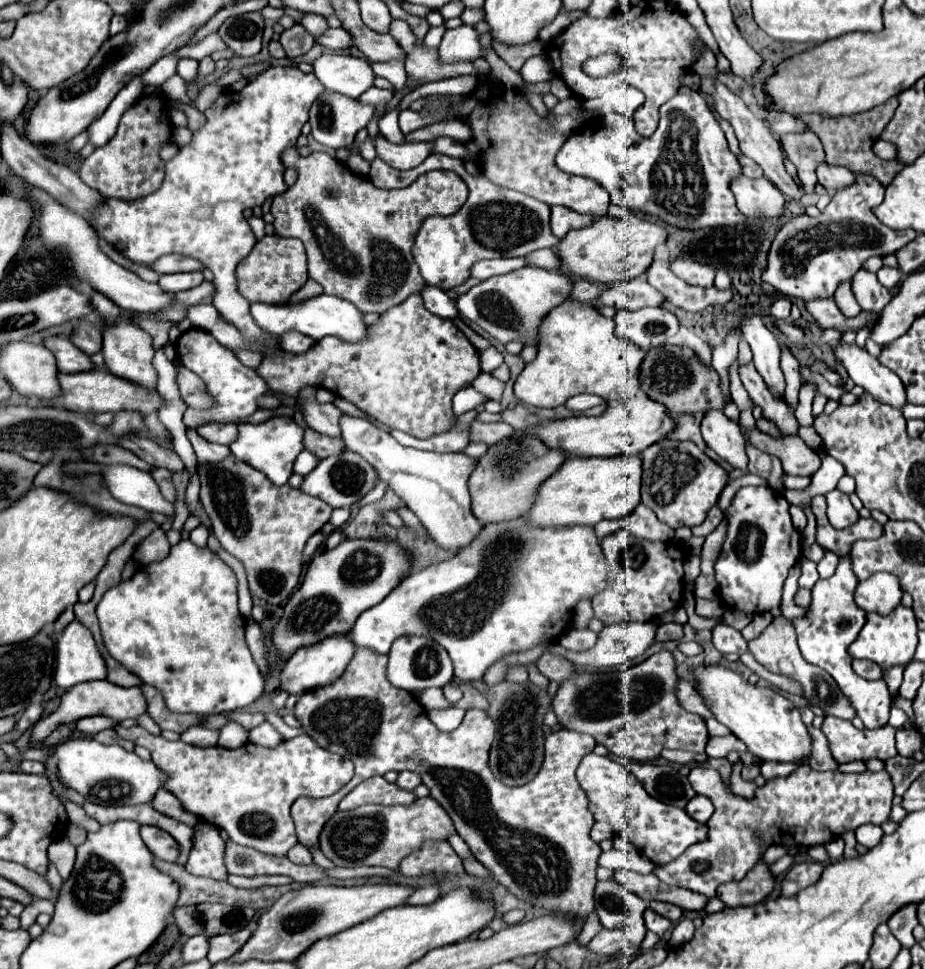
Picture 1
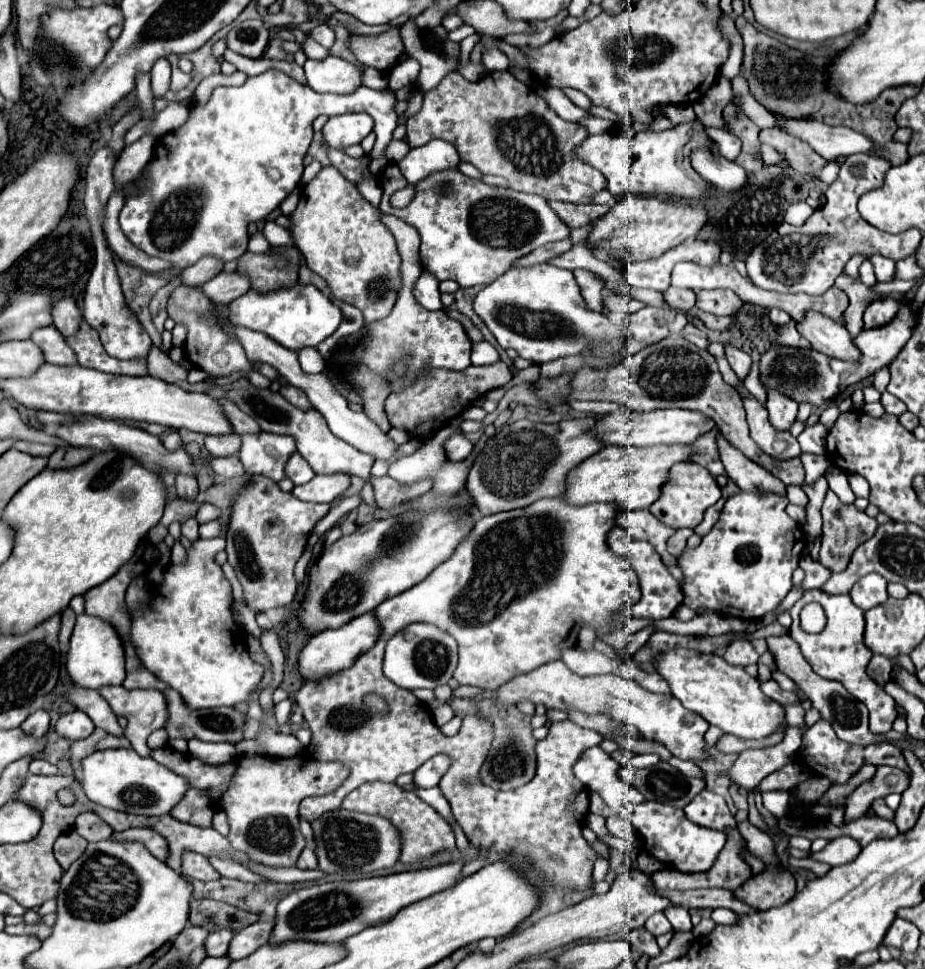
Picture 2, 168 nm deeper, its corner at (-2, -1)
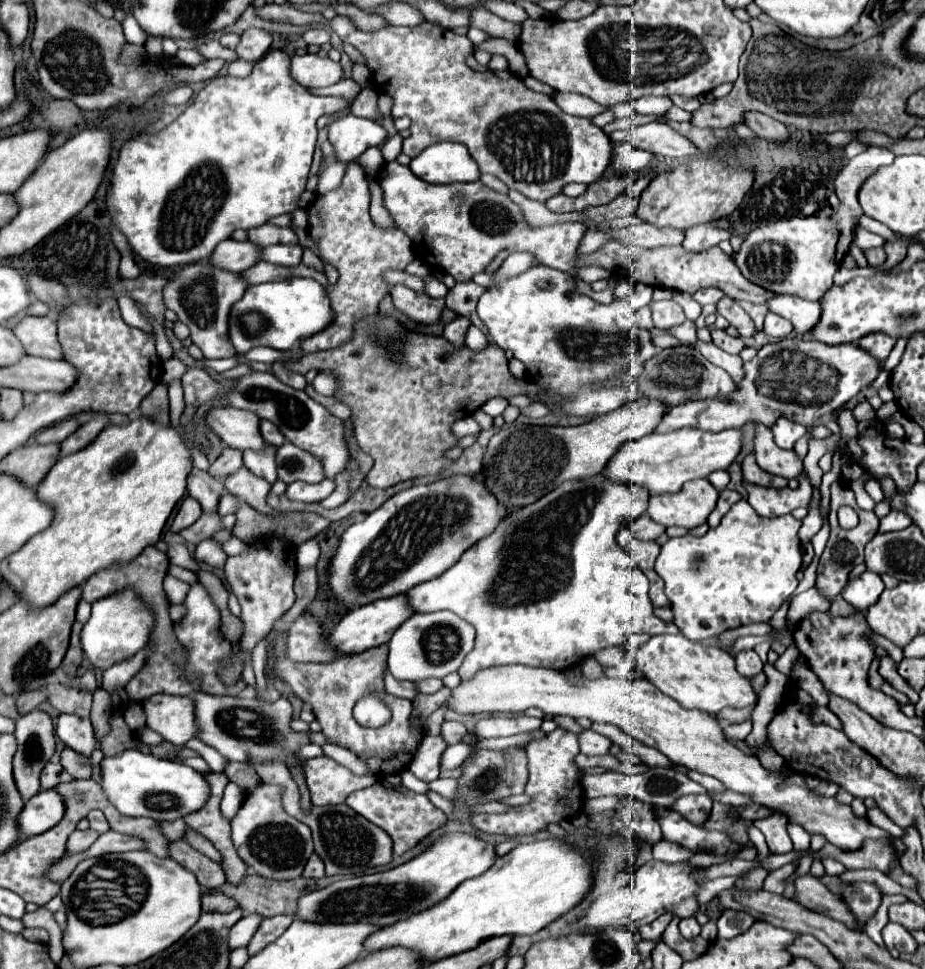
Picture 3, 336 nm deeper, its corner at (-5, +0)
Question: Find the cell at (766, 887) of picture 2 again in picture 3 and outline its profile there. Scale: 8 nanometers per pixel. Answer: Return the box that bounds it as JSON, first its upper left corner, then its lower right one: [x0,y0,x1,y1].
[793,875,857,929]

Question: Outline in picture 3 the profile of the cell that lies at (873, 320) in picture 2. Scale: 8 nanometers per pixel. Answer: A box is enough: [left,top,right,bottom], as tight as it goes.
[857,333,895,361]

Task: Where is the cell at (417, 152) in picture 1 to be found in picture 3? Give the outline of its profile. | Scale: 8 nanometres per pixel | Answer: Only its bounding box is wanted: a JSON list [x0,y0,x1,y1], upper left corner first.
[411,141,479,183]

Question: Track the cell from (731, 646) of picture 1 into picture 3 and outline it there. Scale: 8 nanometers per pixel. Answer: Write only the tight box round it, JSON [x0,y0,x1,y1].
[735,649,763,677]

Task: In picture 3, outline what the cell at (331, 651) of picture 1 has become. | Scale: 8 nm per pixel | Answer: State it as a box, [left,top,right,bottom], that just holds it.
[327,595,413,655]

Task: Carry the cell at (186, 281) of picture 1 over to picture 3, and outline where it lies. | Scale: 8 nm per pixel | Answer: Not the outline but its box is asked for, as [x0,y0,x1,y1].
[209,239,259,273]

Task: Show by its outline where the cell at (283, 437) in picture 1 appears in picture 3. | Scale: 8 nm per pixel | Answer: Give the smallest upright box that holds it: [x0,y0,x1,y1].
[243,445,277,485]

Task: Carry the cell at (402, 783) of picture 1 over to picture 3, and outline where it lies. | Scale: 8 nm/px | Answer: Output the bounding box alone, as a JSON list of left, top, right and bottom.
[441,743,473,769]

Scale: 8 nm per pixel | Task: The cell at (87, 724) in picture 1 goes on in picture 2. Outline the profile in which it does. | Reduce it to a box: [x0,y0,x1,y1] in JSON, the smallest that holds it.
[56,710,94,742]

